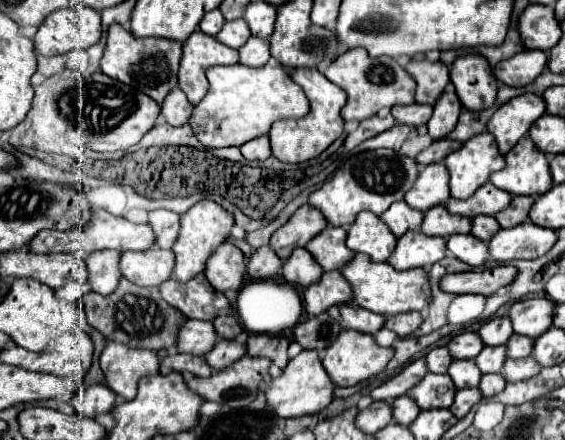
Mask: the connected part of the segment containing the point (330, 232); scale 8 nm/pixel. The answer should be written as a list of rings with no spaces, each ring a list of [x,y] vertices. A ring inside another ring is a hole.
[[[327,226],[317,236],[313,236],[305,244],[305,248],[321,264],[323,270],[337,270],[339,264],[345,264],[353,256],[353,252],[345,246],[345,238],[347,238],[345,228]]]

